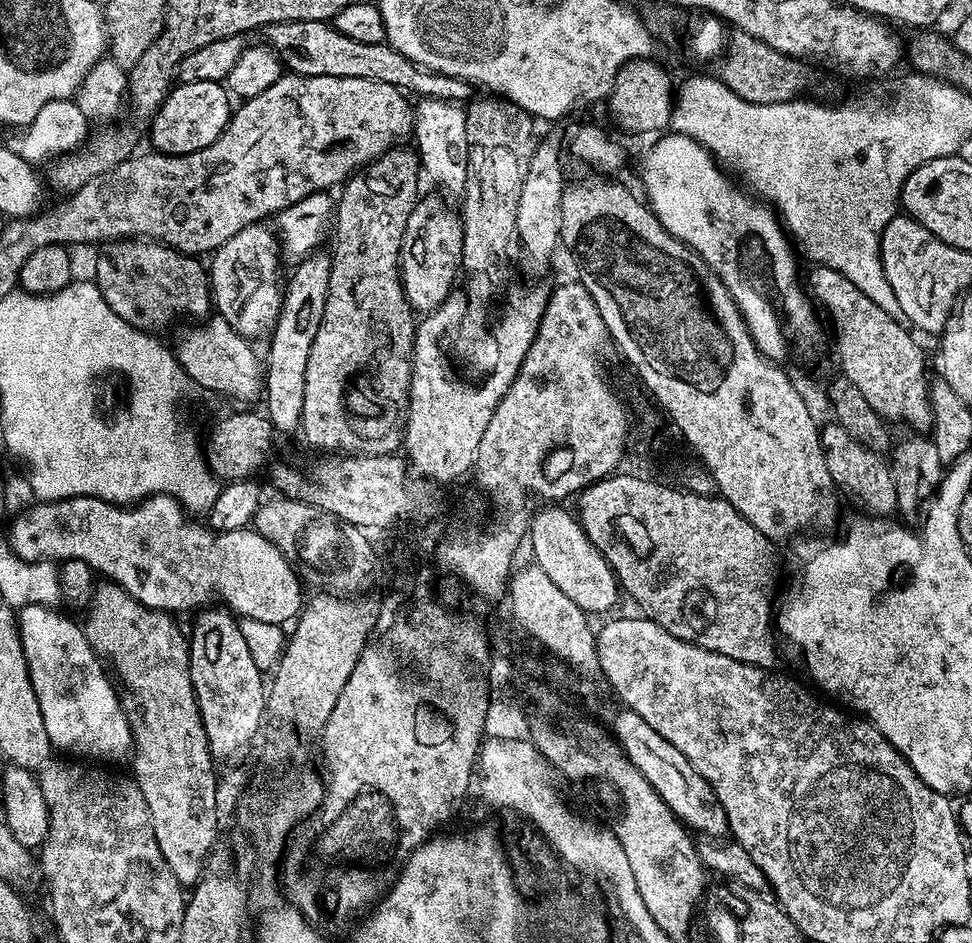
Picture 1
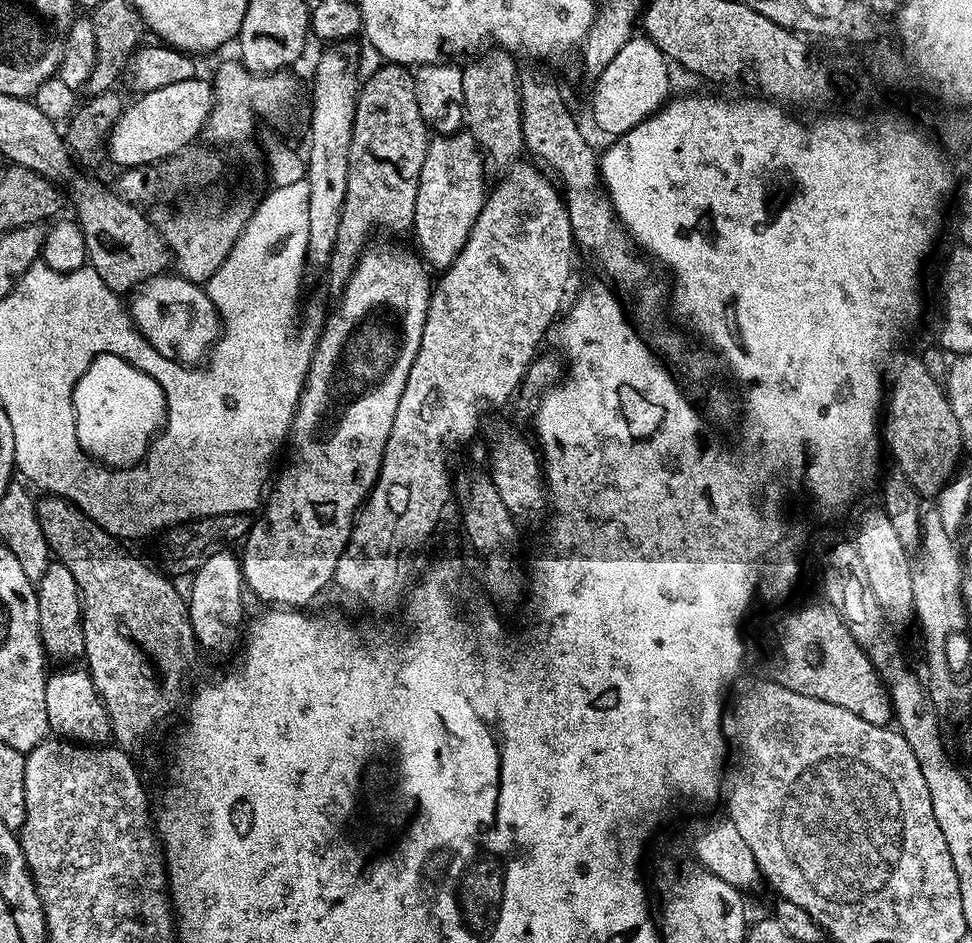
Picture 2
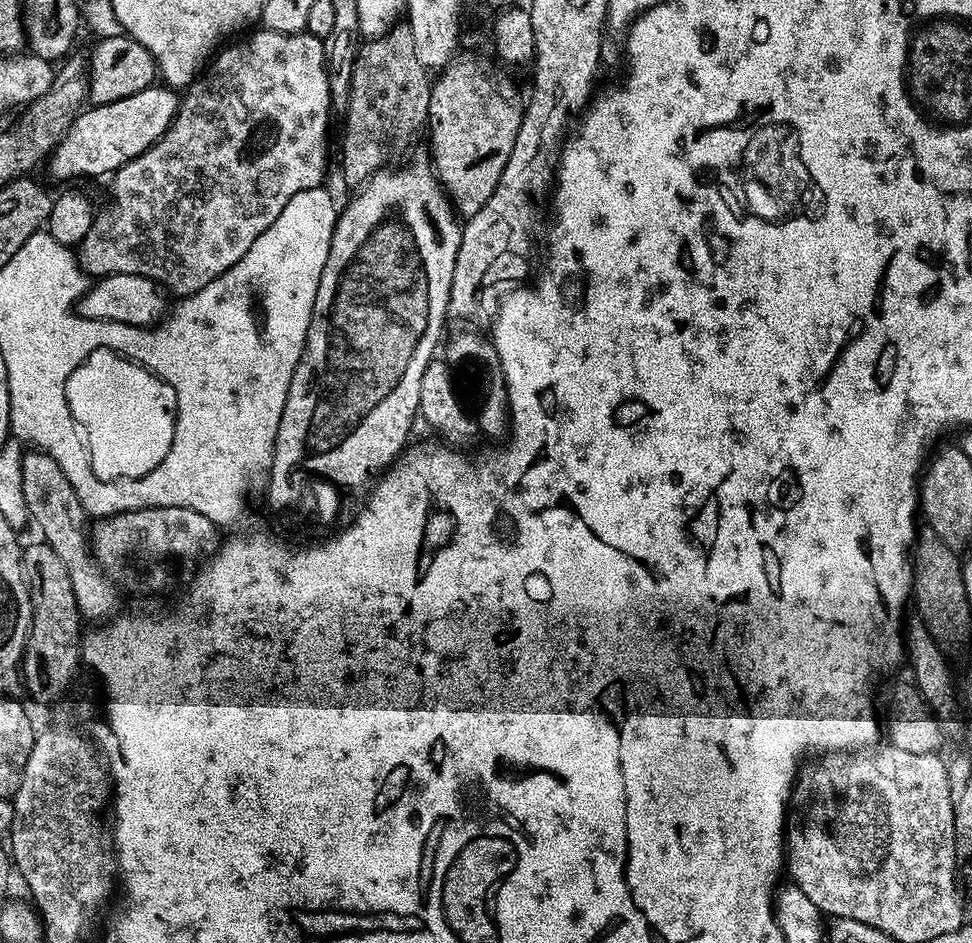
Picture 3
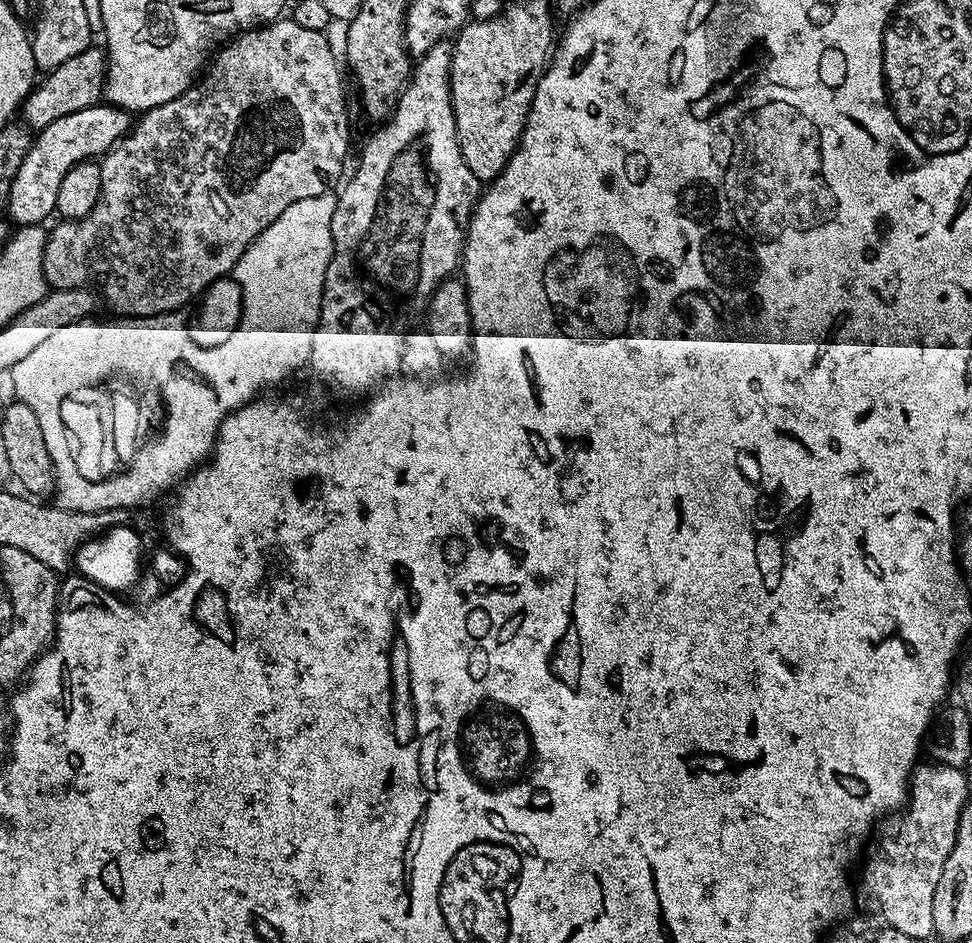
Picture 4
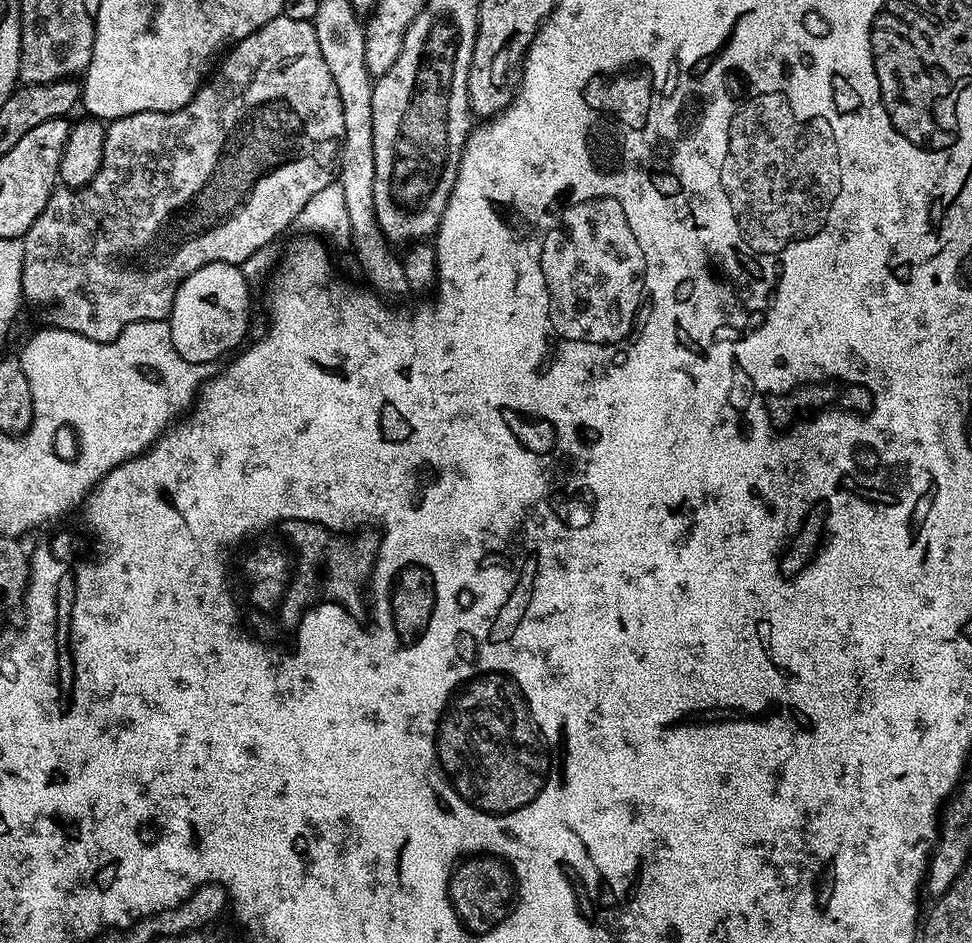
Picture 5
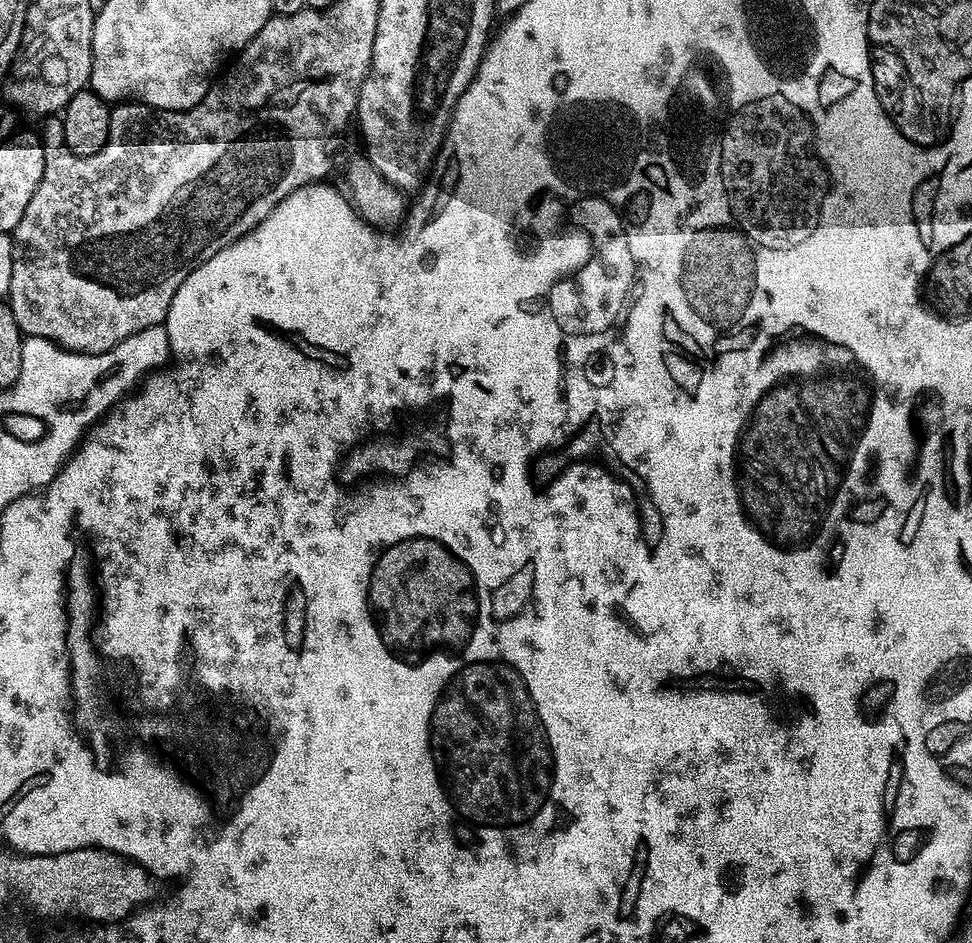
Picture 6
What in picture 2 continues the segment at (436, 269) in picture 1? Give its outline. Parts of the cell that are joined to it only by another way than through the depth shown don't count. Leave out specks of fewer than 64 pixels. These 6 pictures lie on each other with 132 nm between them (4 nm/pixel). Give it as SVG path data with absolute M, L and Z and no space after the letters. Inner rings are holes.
M461 130L457 136L433 135L429 139L426 162L422 162L418 182L418 198L414 202L411 231L416 232L415 247L419 255L433 269L450 267L462 246L466 246L470 230L486 199L484 164L485 153L467 131Z

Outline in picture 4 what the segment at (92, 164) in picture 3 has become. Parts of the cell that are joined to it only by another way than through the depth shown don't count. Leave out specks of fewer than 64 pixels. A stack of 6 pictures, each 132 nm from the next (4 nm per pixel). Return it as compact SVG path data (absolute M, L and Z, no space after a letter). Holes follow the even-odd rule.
M101 102L92 108L66 114L66 118L58 118L58 122L50 122L50 126L39 129L22 166L18 166L18 172L12 179L6 205L7 219L16 226L39 225L46 221L44 219L48 215L56 212L58 186L62 183L66 170L70 170L75 164L103 157L104 153L109 152L128 133L133 123L133 117L123 108Z

